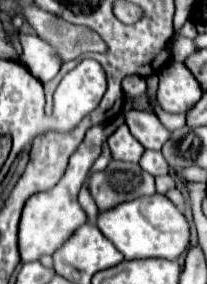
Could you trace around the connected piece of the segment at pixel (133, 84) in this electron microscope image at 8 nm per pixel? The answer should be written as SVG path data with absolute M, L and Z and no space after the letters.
M127 76L122 81L122 89L125 96L137 96L147 90L147 84L145 84L145 78L141 76Z

